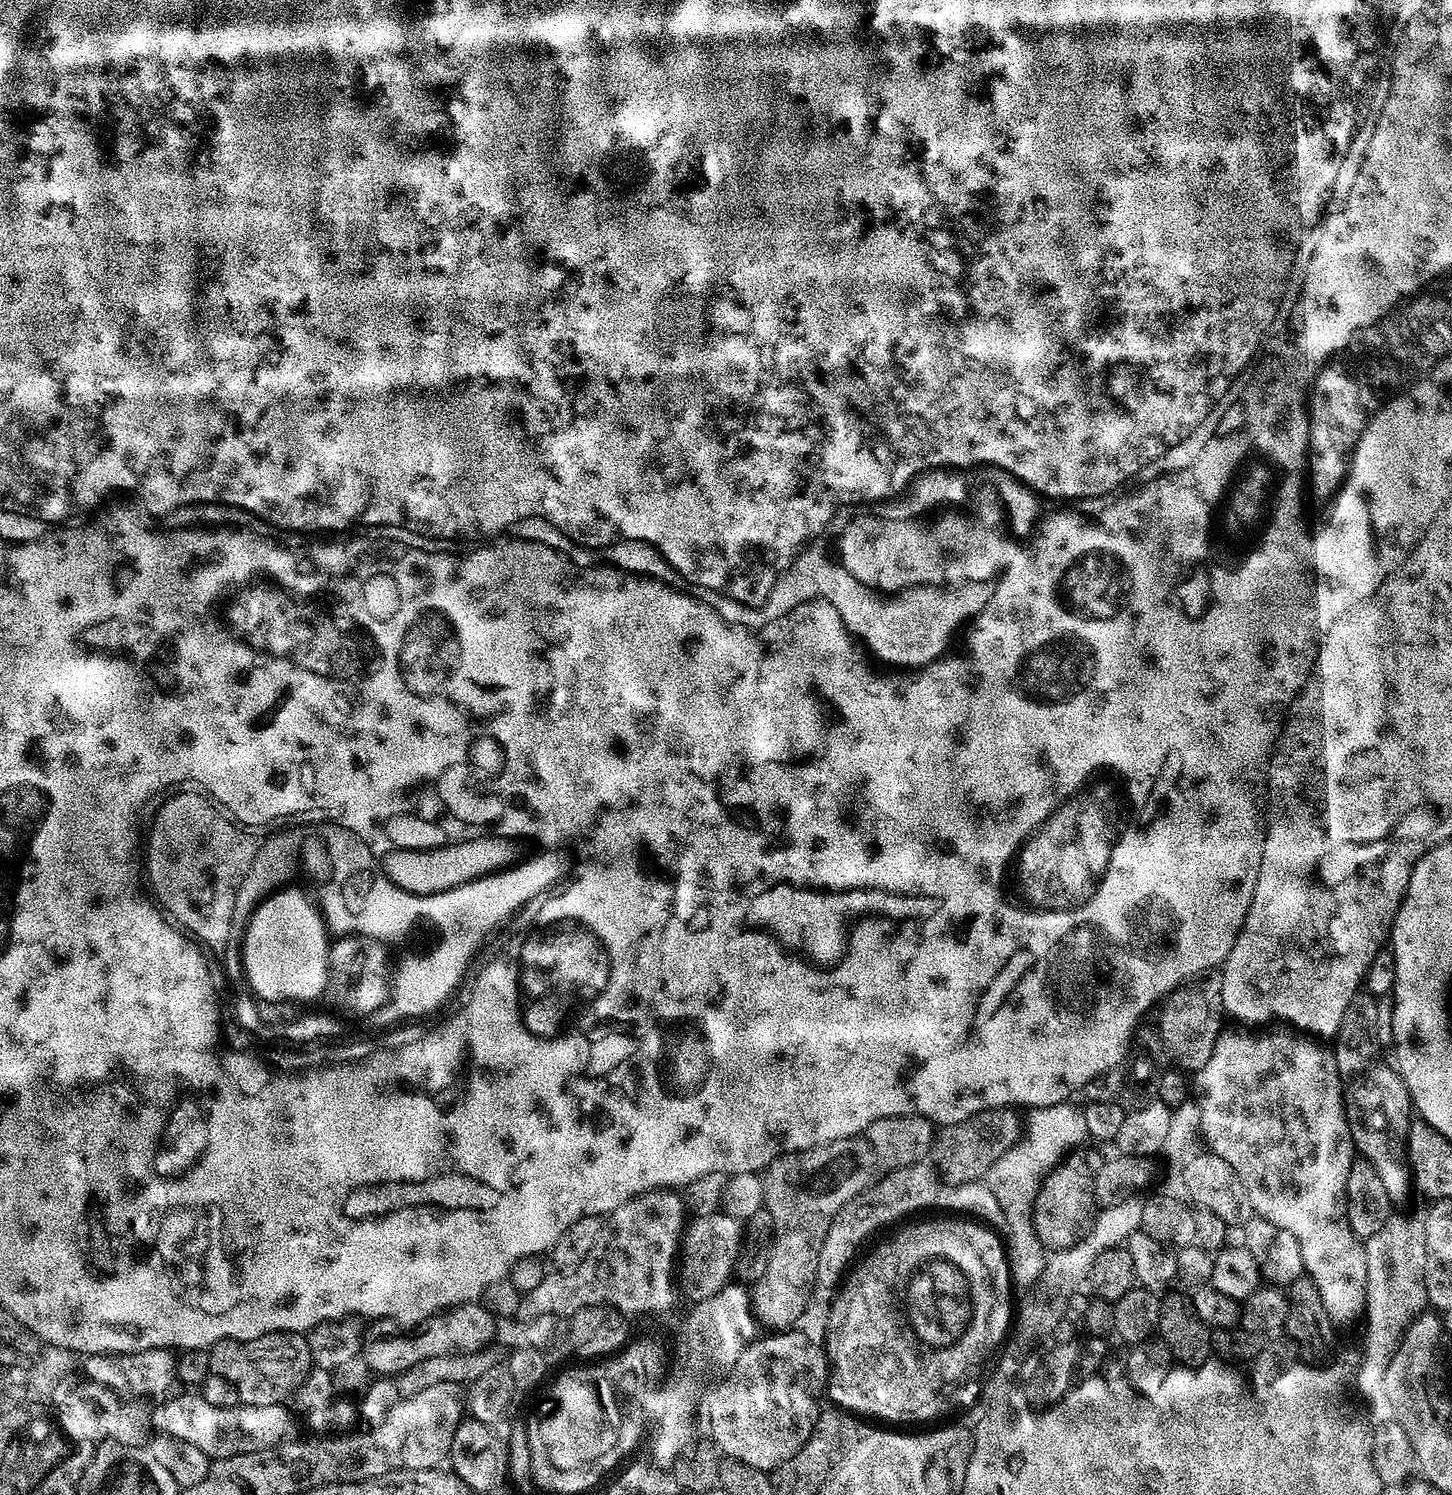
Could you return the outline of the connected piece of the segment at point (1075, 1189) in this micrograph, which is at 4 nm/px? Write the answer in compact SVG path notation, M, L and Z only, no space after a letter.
M1077 1154L1069 1155L1060 1161L1049 1172L1040 1184L1036 1201L1032 1207L1034 1230L1038 1234L1041 1245L1048 1250L1059 1250L1074 1246L1082 1238L1086 1238L1088 1227L1094 1219L1094 1209L1097 1207L1094 1194L1093 1165L1088 1165Z

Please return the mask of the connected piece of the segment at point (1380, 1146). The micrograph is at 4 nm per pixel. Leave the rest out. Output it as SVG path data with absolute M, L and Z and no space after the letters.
M1357 994L1348 1007L1348 1012L1344 1015L1344 1026L1338 1033L1338 1039L1335 1041L1336 1048L1334 1047L1334 1055L1336 1057L1336 1068L1340 1071L1340 1078L1344 1086L1344 1109L1346 1110L1346 1118L1348 1124L1357 1133L1360 1132L1380 1132L1380 1140L1372 1140L1365 1146L1362 1152L1363 1159L1369 1160L1374 1166L1374 1170L1378 1170L1378 1178L1382 1178L1382 1183L1386 1185L1386 1194L1390 1194L1393 1202L1400 1202L1400 1199L1407 1194L1408 1188L1410 1192L1410 1185L1413 1183L1410 1165L1408 1163L1408 1132L1414 1125L1414 1109L1412 1107L1412 1099L1408 1093L1408 1088L1404 1085L1404 1080L1400 1077L1400 1073L1396 1071L1391 1063L1388 1064L1384 1061L1384 1052L1380 1049L1380 1008L1378 1005L1377 997L1371 994Z

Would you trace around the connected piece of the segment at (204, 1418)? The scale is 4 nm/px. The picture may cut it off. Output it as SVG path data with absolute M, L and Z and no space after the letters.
M184 1390L181 1396L171 1396L160 1402L165 1404L151 1409L151 1427L157 1433L182 1438L182 1442L191 1442L193 1446L198 1446L198 1450L202 1450L202 1454L206 1454L209 1461L275 1448L292 1428L293 1413L288 1413L284 1404L254 1406L240 1403L238 1406L223 1408L210 1406L206 1398L192 1390Z

